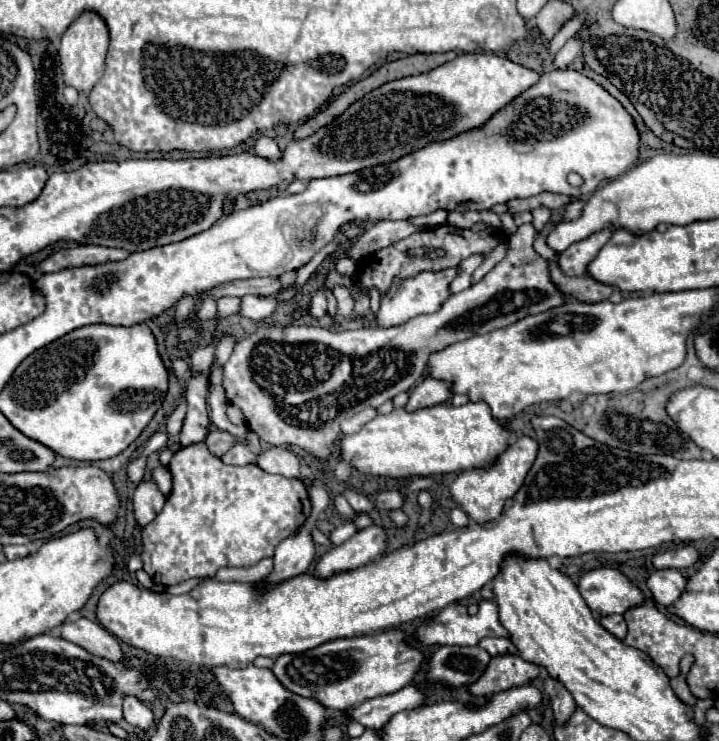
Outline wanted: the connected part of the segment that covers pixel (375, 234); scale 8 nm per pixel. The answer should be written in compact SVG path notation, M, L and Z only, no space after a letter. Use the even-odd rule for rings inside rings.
M406 220L376 222L370 228L366 228L364 234L356 238L356 242L350 244L350 248L346 250L346 256L352 260L362 260L418 230L422 230L422 226L412 226Z

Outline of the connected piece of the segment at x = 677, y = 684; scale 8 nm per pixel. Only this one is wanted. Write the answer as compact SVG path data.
M680 672L676 678L672 678L670 684L672 684L676 696L680 696L680 700L684 700L684 702L690 704L690 706L696 704L696 698L694 698L694 694L690 692L690 688L688 688L688 684L686 684L686 674L684 674L684 672Z

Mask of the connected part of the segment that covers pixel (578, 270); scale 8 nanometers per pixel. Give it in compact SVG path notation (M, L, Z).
M606 226L596 234L590 234L588 238L568 246L564 252L558 254L558 266L562 270L562 274L566 276L582 276L586 272L586 266L590 260L594 260L594 256L598 254L598 250L610 240L614 226Z

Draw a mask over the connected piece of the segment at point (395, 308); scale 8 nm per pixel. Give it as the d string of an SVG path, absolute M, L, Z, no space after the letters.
M448 268L444 272L422 272L416 278L408 280L396 280L390 288L388 294L382 296L380 300L380 312L378 312L378 324L380 326L400 326L420 314L432 314L440 310L444 300L450 296L448 284L456 276L456 268Z

